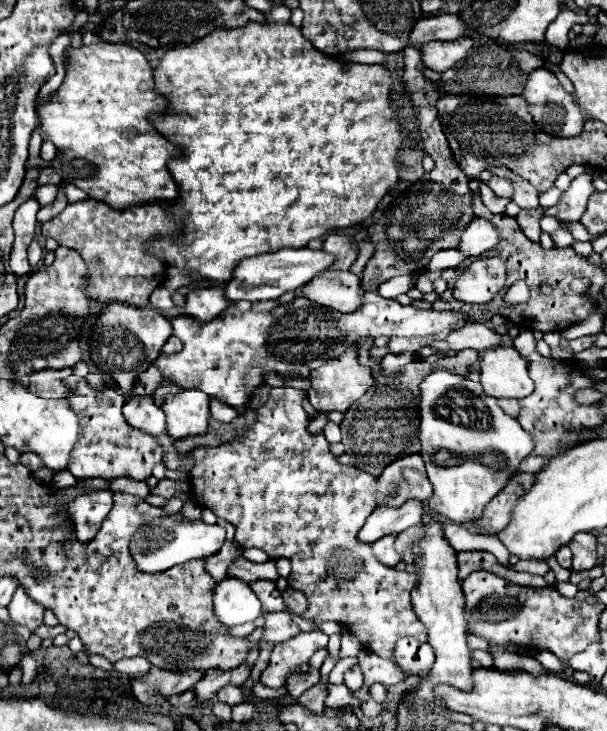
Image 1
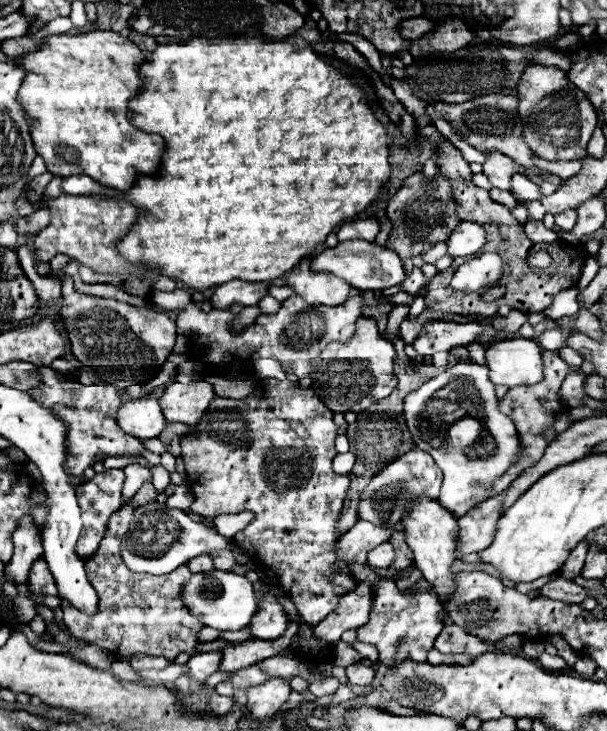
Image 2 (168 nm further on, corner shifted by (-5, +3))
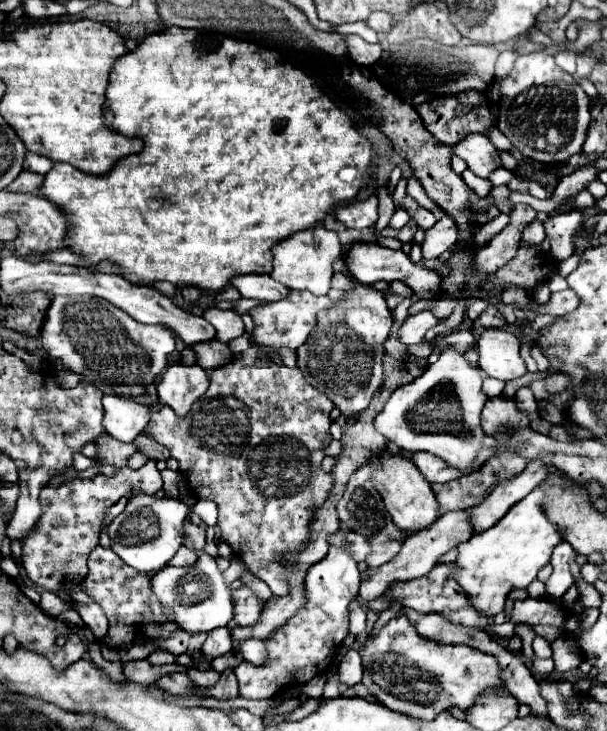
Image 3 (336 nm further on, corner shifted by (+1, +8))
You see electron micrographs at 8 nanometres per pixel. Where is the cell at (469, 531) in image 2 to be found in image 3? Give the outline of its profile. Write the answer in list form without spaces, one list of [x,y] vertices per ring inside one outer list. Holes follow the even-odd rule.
[[[451,511],[451,513],[445,513],[443,517],[439,517],[439,521],[435,521],[435,525],[419,531],[419,533],[413,533],[407,537],[407,541],[403,543],[401,551],[385,565],[381,567],[369,567],[361,573],[363,581],[361,581],[361,589],[359,589],[359,595],[355,597],[355,601],[359,605],[367,603],[367,601],[373,601],[377,599],[379,595],[385,593],[385,589],[393,583],[393,581],[405,581],[405,579],[415,579],[415,577],[423,577],[425,573],[429,573],[433,569],[435,563],[439,563],[439,557],[443,553],[447,553],[449,549],[457,547],[459,543],[463,541],[469,541],[473,535],[473,529],[471,529],[471,523],[469,523],[469,517],[467,517],[467,511]]]

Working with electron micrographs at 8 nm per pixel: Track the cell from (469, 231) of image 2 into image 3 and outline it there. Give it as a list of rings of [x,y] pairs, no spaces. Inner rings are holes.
[[[443,215],[427,233],[421,243],[421,255],[423,259],[435,259],[443,251],[447,251],[455,241],[459,239],[459,227],[449,215]]]

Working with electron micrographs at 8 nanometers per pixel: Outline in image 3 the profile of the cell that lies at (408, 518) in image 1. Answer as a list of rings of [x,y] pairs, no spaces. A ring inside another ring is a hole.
[[[329,547],[323,561],[309,567],[305,575],[307,603],[285,625],[265,639],[267,659],[261,667],[243,661],[233,669],[239,679],[239,693],[245,699],[273,699],[289,685],[305,685],[315,675],[327,673],[335,649],[341,647],[349,625],[349,603],[359,593],[359,569],[355,559],[343,549]]]

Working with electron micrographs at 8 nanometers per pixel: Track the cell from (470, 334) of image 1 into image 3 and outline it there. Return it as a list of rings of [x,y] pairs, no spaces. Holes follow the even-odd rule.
[[[423,311],[417,315],[409,315],[403,325],[397,329],[397,339],[405,345],[417,345],[423,343],[423,337],[427,333],[427,329],[435,327],[439,323],[439,319],[431,313],[431,311]]]

